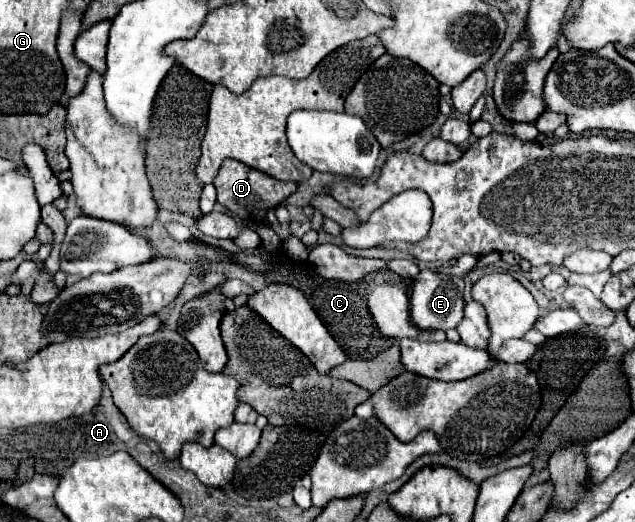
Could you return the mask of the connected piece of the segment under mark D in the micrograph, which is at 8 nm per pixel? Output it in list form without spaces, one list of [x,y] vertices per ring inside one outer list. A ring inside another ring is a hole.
[[[226,158],[222,162],[220,172],[214,178],[214,186],[216,186],[216,192],[218,192],[218,202],[222,206],[226,206],[230,210],[230,214],[236,216],[236,218],[248,218],[248,216],[254,216],[256,210],[276,208],[282,200],[286,200],[296,190],[296,182],[276,180],[276,178],[272,178],[272,176],[260,172],[260,170],[248,168],[246,164],[238,162],[238,160],[232,160],[232,158]]]

